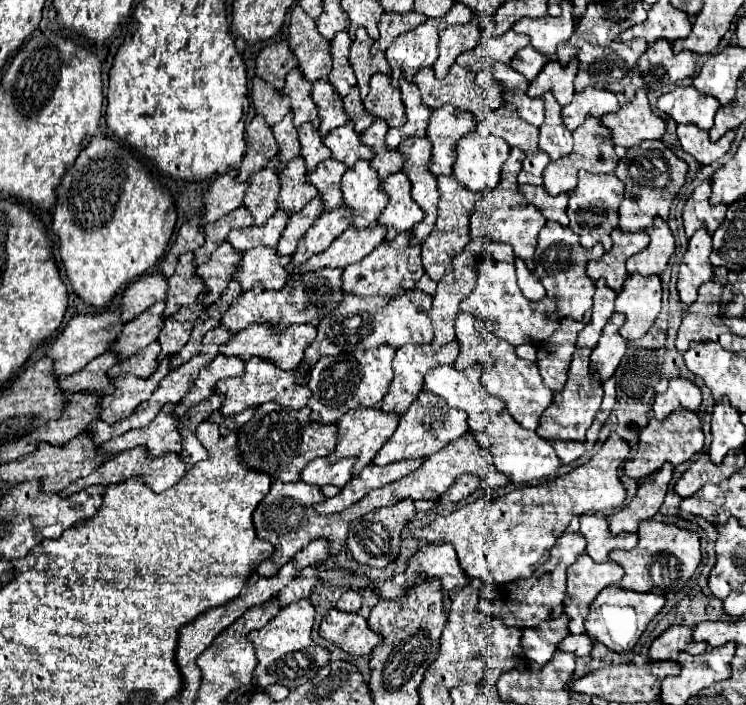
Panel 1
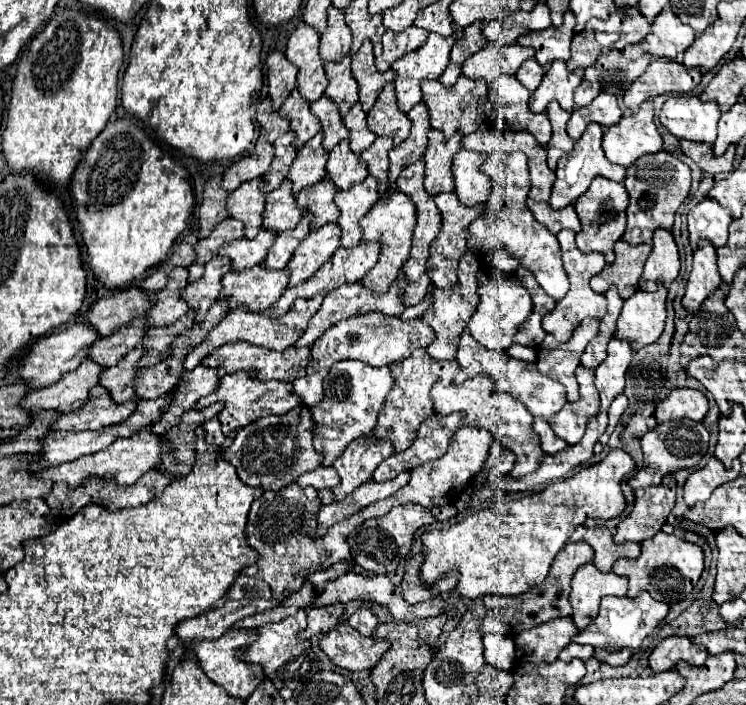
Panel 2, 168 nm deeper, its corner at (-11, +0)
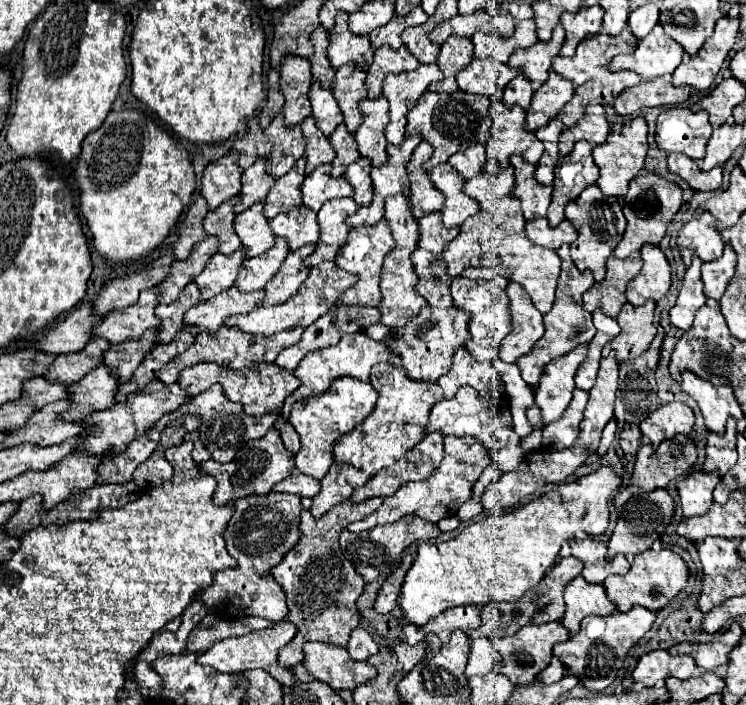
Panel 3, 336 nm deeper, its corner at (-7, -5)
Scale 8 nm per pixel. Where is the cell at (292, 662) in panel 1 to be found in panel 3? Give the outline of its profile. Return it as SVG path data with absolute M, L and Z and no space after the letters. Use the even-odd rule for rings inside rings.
M283 621L283 623L277 623L277 625L271 625L267 629L261 629L261 631L253 631L249 635L239 635L239 637L227 637L225 641L219 641L215 643L213 647L209 647L207 651L203 651L199 657L197 657L197 663L199 665L209 665L213 669L217 669L219 673L241 673L245 669L263 669L267 673L273 675L273 679L279 683L279 685L287 685L291 687L293 685L293 673L289 669L281 669L277 665L277 651L281 647L285 647L293 635L295 635L295 625L289 623L289 621Z

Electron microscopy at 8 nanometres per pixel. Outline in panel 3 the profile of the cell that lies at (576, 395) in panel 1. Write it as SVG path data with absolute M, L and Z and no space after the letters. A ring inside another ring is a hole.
M581 389L573 391L573 399L571 399L569 407L565 409L565 413L561 415L561 419L543 427L545 443L549 443L553 449L567 449L575 443L575 439L579 435L579 423L583 419L583 409L585 409L587 397L589 395Z

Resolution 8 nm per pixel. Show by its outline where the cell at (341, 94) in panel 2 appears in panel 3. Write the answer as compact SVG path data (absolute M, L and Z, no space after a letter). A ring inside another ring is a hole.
M319 83L311 85L309 89L309 103L311 103L311 117L315 125L323 131L323 135L331 135L335 127L343 121L341 109L337 107L331 89L321 89Z

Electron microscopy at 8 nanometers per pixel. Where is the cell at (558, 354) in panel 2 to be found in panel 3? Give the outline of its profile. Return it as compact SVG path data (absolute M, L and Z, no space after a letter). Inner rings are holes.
M587 345L575 347L571 353L545 365L545 373L535 391L535 405L541 409L543 423L557 421L571 401L571 391L575 389L575 371L587 357Z

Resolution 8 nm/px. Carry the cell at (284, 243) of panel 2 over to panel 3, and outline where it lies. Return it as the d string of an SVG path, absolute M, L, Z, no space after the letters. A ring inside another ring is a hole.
M277 237L275 245L269 251L265 251L263 255L259 255L255 259L247 259L247 263L243 263L243 269L239 269L239 275L235 279L235 287L239 287L239 291L263 289L267 279L271 279L275 275L275 271L279 269L279 265L287 257L287 253L289 253L287 241Z

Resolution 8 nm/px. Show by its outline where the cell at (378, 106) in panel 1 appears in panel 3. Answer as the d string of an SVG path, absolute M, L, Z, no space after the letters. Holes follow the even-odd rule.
M379 97L375 101L367 99L359 103L359 111L363 115L361 127L355 131L355 141L359 145L361 157L367 157L373 167L379 167L387 161L387 141L385 141L385 125L387 117L387 99Z

